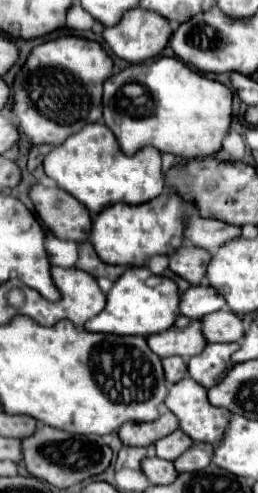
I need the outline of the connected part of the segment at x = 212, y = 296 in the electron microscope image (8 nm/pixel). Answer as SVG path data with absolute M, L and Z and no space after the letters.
M190 286L180 296L180 314L192 320L200 320L202 316L226 308L226 300L210 286Z

